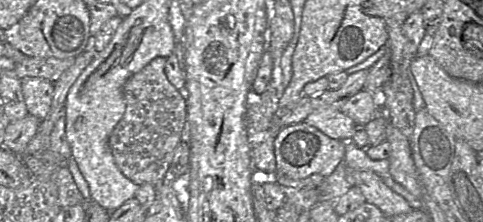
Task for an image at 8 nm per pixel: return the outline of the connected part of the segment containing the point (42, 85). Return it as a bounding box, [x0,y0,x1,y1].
[22,77,54,121]

